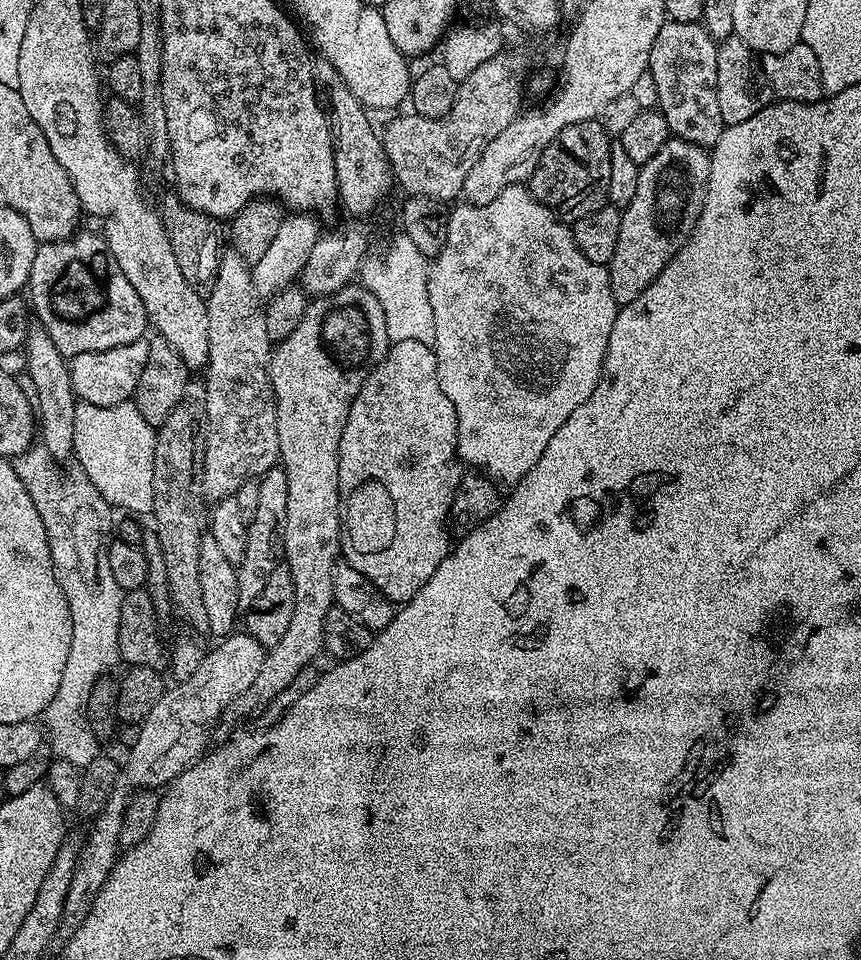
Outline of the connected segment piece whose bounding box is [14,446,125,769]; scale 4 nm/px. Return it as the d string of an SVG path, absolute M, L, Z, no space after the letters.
M44 447L27 448L21 456L15 457L14 467L42 518L42 526L46 526L54 574L58 578L58 586L62 586L62 594L66 594L72 623L70 658L66 658L66 670L62 674L58 694L54 694L50 706L46 706L42 713L42 724L46 729L47 743L49 740L56 751L55 759L65 760L82 769L102 752L101 741L96 739L85 720L91 689L102 676L113 671L112 664L121 663L118 622L125 592L119 588L118 582L114 582L108 561L114 519L110 505L83 472L73 470L60 477L61 465Z

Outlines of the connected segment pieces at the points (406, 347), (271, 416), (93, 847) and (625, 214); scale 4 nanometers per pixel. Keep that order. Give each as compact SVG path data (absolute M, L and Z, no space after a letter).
M422 342L392 344L362 382L338 446L342 556L358 574L366 574L389 600L407 602L414 598L426 586L430 574L448 557L450 543L446 529L450 524L452 499L460 485L462 468L459 467L456 415L438 382L436 353Z
M228 250L220 257L218 274L214 278L214 286L206 293L208 306L208 363L206 365L206 379L204 389L206 390L206 414L208 415L208 433L206 434L206 454L204 455L204 495L209 501L225 500L228 496L235 496L236 491L248 481L255 481L257 478L277 467L280 451L278 450L278 418L276 417L276 399L272 393L272 383L268 367L272 361L272 350L274 342L266 334L266 322L264 321L264 308L254 288L252 281L252 269L237 252Z
M243 630L233 631L217 644L220 645L213 652L205 651L198 670L194 670L190 678L173 683L164 691L154 710L150 710L144 723L139 725L137 732L140 733L128 752L128 761L119 769L114 790L99 816L91 821L92 829L89 830L84 845L79 845L74 878L70 878L64 916L60 920L60 927L65 933L71 934L84 921L86 914L90 914L90 906L94 906L98 890L106 882L121 855L122 818L130 790L163 789L178 774L196 763L209 747L208 739L213 739L216 721L220 719L226 706L230 706L230 702L234 702L234 698L238 698L242 690L249 688L250 682L254 682L264 661L265 648Z
M669 138L662 146L662 150L658 150L658 154L650 158L650 162L640 165L638 190L632 201L621 211L618 247L614 250L614 258L606 266L610 278L610 290L614 294L617 305L623 306L629 304L634 298L638 298L638 294L642 294L642 290L646 290L646 286L650 286L654 278L662 274L662 270L672 261L676 251L691 236L702 214L710 178L711 161L711 155L705 149L685 140Z

